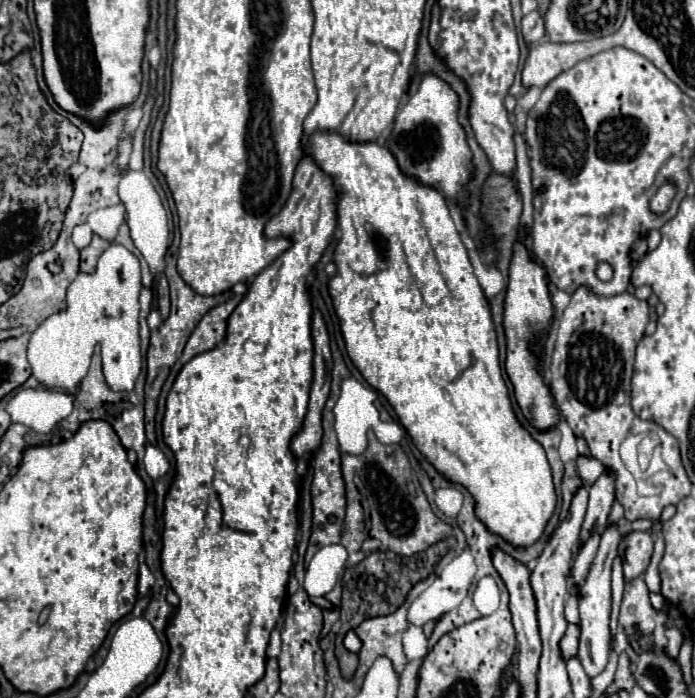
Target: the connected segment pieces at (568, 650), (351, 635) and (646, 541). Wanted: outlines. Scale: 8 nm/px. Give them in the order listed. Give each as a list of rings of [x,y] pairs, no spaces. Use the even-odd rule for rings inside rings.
[[[568,624],[562,640],[560,640],[560,656],[562,660],[574,658],[578,654],[578,636],[580,636],[580,626],[578,624]]]
[[[350,630],[346,633],[343,643],[345,648],[353,653],[358,653],[362,646],[362,642],[358,638],[354,630]]]
[[[630,532],[626,538],[624,538],[624,554],[622,554],[622,560],[624,560],[624,580],[634,580],[638,576],[642,576],[650,564],[650,558],[652,558],[652,548],[654,548],[654,542],[652,542],[652,536],[648,532]]]

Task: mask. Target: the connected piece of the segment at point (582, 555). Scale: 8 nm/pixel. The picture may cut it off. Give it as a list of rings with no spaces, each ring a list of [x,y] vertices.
[[[592,532],[592,534],[590,534],[590,540],[586,540],[586,542],[580,546],[580,550],[578,550],[576,558],[574,558],[570,576],[572,576],[574,586],[578,586],[578,588],[584,584],[584,580],[586,580],[586,576],[588,576],[590,564],[592,564],[594,556],[596,556],[596,550],[598,550],[598,542],[600,542],[600,534],[598,534],[598,532]]]

